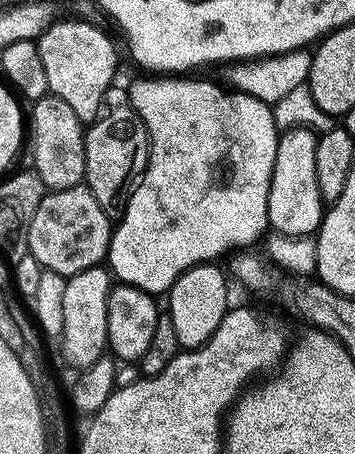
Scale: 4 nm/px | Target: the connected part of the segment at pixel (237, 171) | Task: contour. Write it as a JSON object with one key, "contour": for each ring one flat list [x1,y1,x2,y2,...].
{"contour":[[148,76,138,80,132,86,129,85,130,104,141,116,146,129,150,132,149,162,139,182,131,191,125,203,122,222,115,227,113,242,110,244,108,264,113,275,123,285,140,289,153,296,161,296,169,293,176,281,183,273,192,269,195,265,207,262,221,261,221,256,229,257,239,250,250,250,255,247,254,243,265,237,271,231,270,227,270,196,272,176,275,174,276,155,279,150,281,133,275,120,273,107,264,103,261,97,244,94,242,90,229,90,225,87,218,88,209,84,206,80,194,80,198,78,155,78]]}

